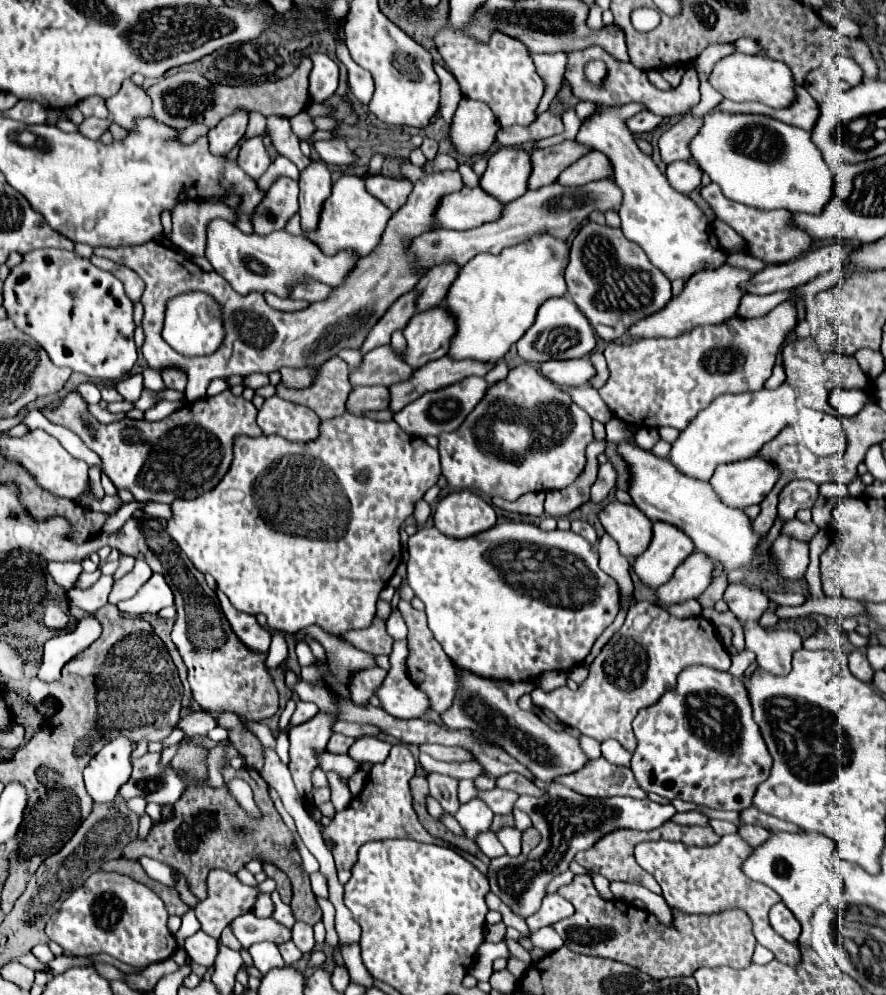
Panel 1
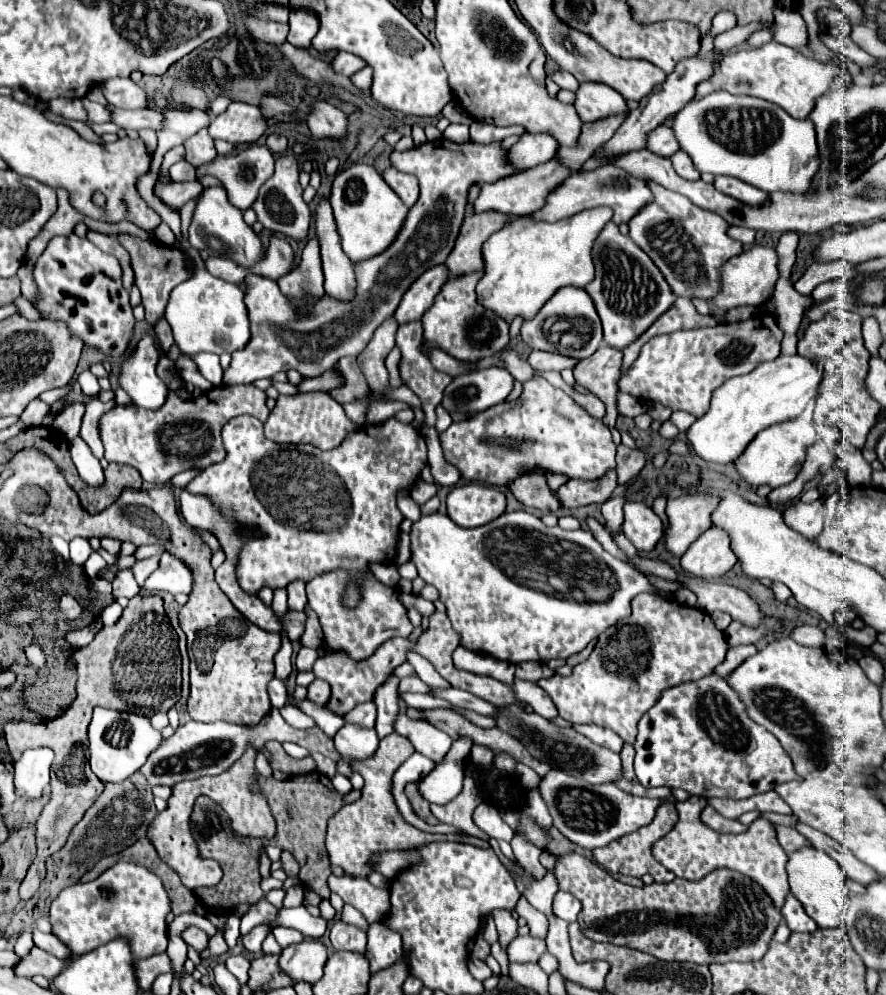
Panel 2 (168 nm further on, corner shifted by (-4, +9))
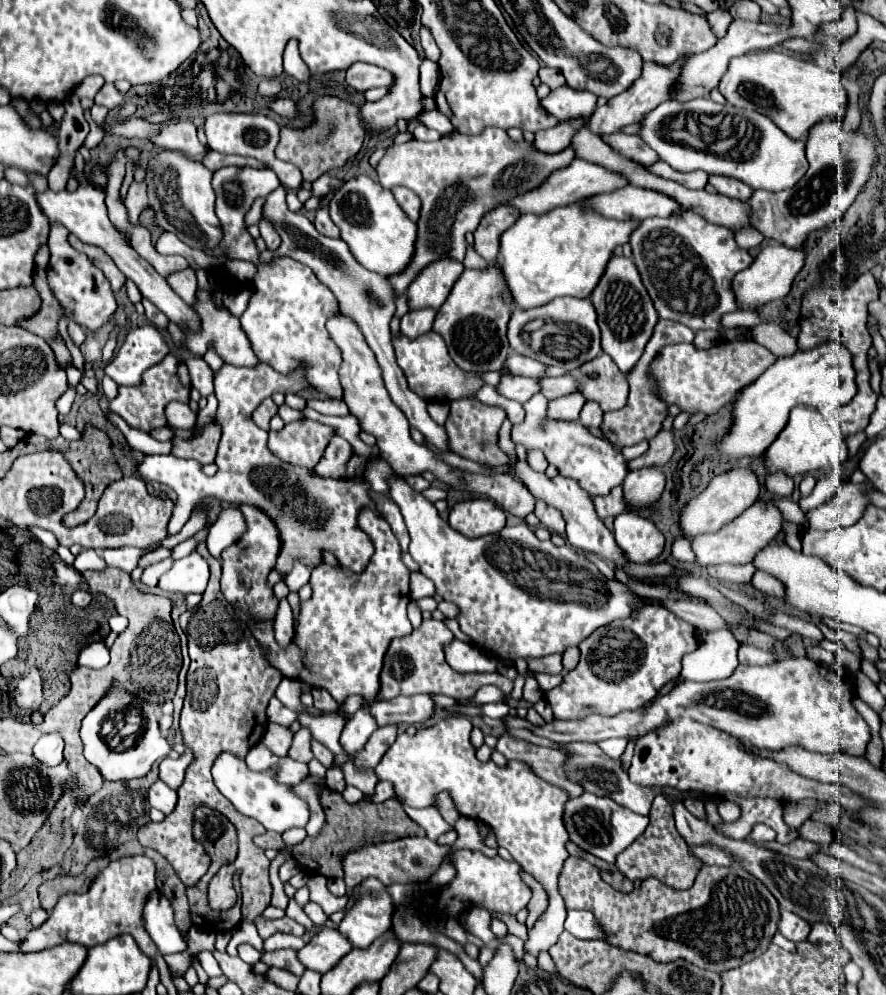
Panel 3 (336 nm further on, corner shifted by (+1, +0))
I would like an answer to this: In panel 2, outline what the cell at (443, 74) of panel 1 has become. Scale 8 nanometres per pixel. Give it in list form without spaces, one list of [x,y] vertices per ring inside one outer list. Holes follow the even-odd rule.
[[[451,123],[442,133],[442,137],[454,143],[465,143],[470,140],[469,126]]]

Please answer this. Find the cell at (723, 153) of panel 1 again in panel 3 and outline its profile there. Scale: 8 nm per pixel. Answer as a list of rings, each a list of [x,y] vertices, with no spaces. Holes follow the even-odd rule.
[[[707,96],[689,102],[677,102],[677,100],[663,102],[651,112],[647,112],[639,124],[641,130],[637,132],[637,136],[657,152],[659,160],[667,162],[669,166],[673,166],[673,170],[679,172],[705,170],[707,174],[733,176],[749,184],[753,190],[763,188],[771,192],[795,186],[807,172],[803,140],[787,138],[785,132],[781,132],[767,116],[755,110],[741,110],[733,108],[731,104],[721,106],[709,100]],[[679,130],[683,136],[681,140],[679,140]],[[687,132],[699,136],[705,146],[703,148],[689,146],[685,142]],[[717,142],[727,142],[727,152],[715,150],[713,146]]]

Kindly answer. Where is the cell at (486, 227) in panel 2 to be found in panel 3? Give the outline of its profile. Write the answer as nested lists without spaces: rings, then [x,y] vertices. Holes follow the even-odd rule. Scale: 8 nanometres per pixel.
[[[499,206],[491,212],[487,212],[481,218],[481,224],[475,230],[475,250],[487,260],[487,262],[495,262],[497,260],[497,252],[499,252],[499,238],[501,234],[521,216],[521,212],[517,212],[511,206]]]

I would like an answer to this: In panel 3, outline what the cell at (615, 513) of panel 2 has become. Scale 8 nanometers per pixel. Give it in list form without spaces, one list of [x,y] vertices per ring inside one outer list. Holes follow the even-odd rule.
[[[657,466],[631,470],[623,482],[625,500],[631,508],[643,508],[645,504],[653,504],[659,500],[661,492],[665,488],[665,474]]]

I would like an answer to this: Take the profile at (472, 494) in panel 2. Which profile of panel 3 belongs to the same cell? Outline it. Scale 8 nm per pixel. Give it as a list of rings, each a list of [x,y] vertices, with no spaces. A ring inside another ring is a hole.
[[[487,498],[465,500],[453,506],[449,524],[471,538],[497,534],[505,526],[505,512]]]

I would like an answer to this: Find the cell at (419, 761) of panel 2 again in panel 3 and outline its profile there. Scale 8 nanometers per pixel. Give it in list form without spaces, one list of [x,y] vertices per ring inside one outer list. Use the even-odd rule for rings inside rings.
[[[379,782],[375,786],[375,792],[369,796],[369,800],[377,802],[377,804],[383,802],[383,800],[387,800],[387,798],[393,798],[393,786],[389,782]]]

